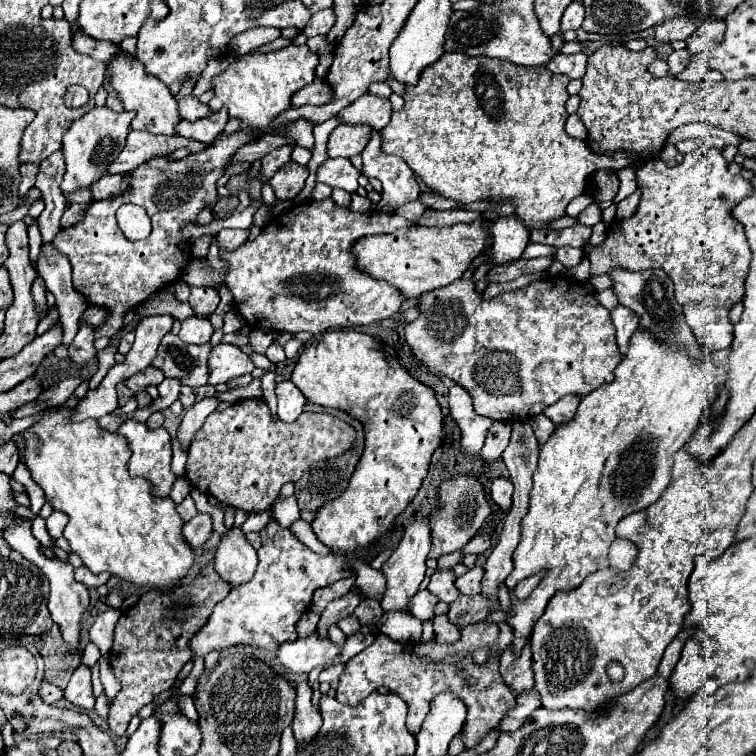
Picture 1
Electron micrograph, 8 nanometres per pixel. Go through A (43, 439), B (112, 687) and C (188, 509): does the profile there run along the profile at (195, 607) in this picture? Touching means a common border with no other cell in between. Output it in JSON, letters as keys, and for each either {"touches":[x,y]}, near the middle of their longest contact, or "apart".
{"A":{"touches":[166,592]},"B":{"touches":[116,678]},"C":"apart"}

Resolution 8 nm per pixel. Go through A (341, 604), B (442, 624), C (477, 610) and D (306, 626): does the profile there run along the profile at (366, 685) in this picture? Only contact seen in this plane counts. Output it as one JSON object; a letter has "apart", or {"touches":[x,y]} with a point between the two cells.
{"A":"apart","B":{"touches":[449,642]},"C":{"touches":[471,623]},"D":"apart"}

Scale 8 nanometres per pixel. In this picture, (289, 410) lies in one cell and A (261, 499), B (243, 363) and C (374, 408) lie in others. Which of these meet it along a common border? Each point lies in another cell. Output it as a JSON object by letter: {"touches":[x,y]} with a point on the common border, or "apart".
{"A":{"touches":[293,420]},"B":"apart","C":{"touches":[299,389]}}

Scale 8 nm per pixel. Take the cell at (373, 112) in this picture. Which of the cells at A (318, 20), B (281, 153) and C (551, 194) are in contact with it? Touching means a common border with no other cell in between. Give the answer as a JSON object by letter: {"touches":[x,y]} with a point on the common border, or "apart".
{"A":"apart","B":"apart","C":{"touches":[388,122]}}

